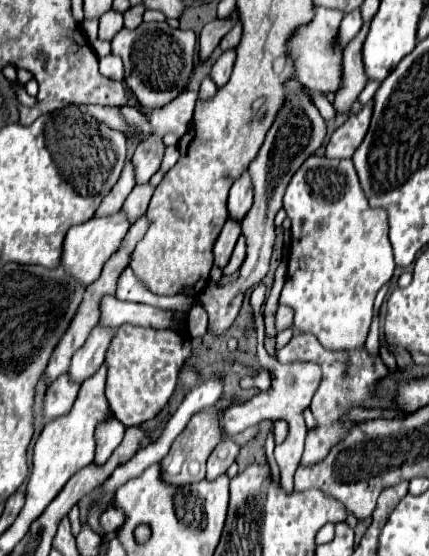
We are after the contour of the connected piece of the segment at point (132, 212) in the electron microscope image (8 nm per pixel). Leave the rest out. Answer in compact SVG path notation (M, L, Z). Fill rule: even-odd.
M151 184L135 186L133 192L127 196L127 200L123 204L123 212L127 214L127 218L131 218L131 224L135 224L135 218L139 218L139 214L145 214L151 196L153 196Z

